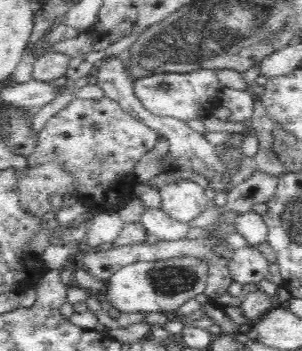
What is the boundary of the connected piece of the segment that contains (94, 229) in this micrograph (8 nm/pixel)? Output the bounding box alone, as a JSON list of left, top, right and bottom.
[84,210,123,247]

